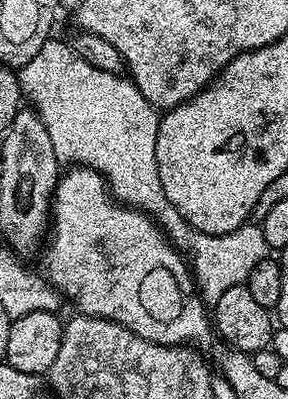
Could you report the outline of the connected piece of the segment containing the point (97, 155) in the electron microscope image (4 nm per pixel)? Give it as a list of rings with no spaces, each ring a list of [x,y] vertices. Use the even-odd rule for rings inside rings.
[[[51,41],[40,49],[40,53],[36,53],[36,57],[32,57],[32,61],[28,61],[28,65],[21,67],[18,80],[29,106],[43,119],[58,160],[66,165],[81,165],[99,171],[119,204],[145,211],[165,231],[167,239],[186,260],[190,274],[198,284],[198,294],[206,304],[213,305],[220,301],[220,296],[227,289],[243,286],[252,269],[256,269],[256,265],[271,254],[272,248],[268,241],[264,241],[264,233],[257,222],[247,221],[232,233],[209,235],[195,231],[188,221],[184,221],[184,217],[180,217],[180,213],[176,213],[172,201],[168,201],[164,193],[164,185],[160,185],[160,173],[156,169],[159,112],[129,78],[104,73],[104,69],[92,69],[88,61],[80,61],[80,57],[72,53],[69,42]]]

